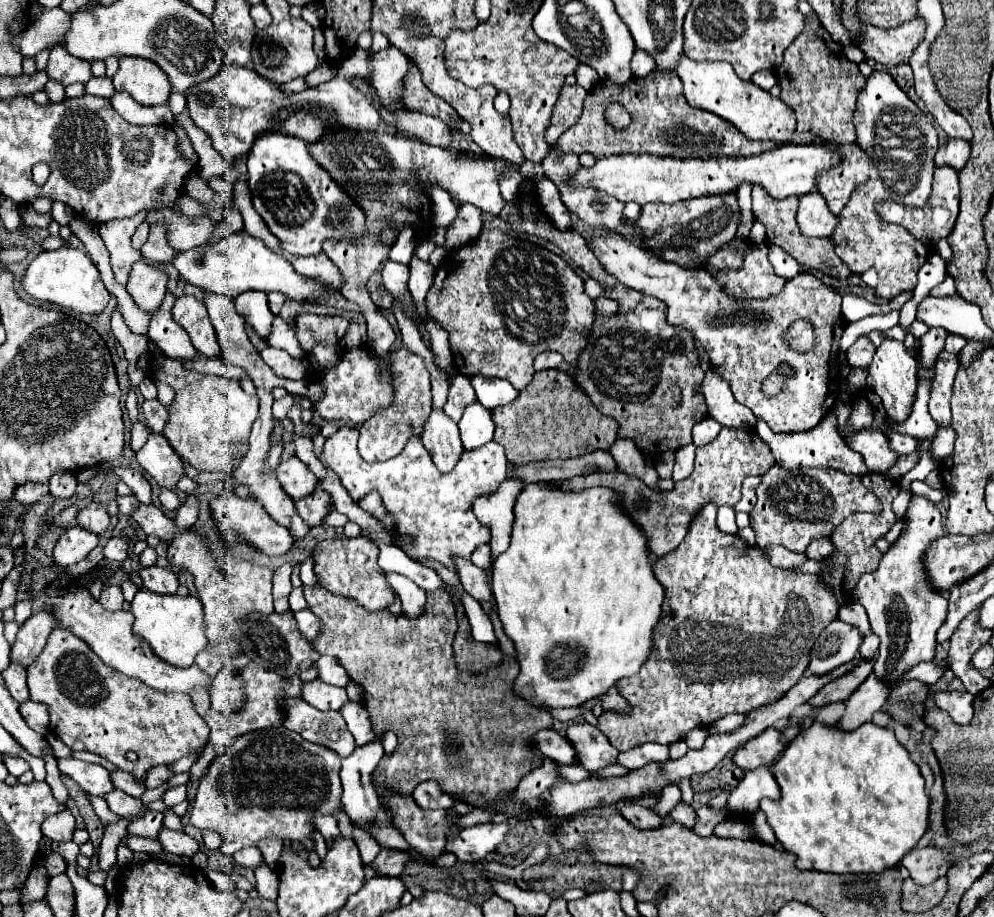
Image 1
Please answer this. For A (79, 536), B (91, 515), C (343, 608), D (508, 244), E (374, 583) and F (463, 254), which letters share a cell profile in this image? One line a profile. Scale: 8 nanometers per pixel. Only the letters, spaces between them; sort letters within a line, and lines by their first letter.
A
B
C
D F
E

